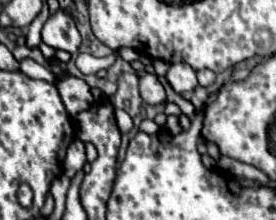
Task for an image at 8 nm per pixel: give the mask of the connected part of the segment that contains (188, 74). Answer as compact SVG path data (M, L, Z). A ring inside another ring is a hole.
M174 63L174 65L170 65L170 69L166 73L166 79L168 79L170 87L176 93L180 93L180 95L192 91L198 85L196 71L190 65L186 65L186 63Z

